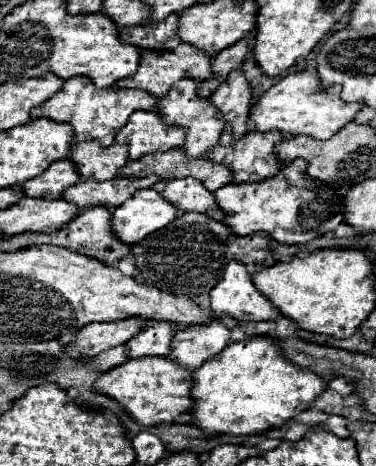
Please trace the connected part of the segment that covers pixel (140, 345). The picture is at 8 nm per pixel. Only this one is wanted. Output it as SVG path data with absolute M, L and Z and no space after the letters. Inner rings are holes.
M156 322L154 326L144 328L136 338L132 338L126 346L130 348L132 358L142 356L168 356L172 338L180 328L172 322Z

